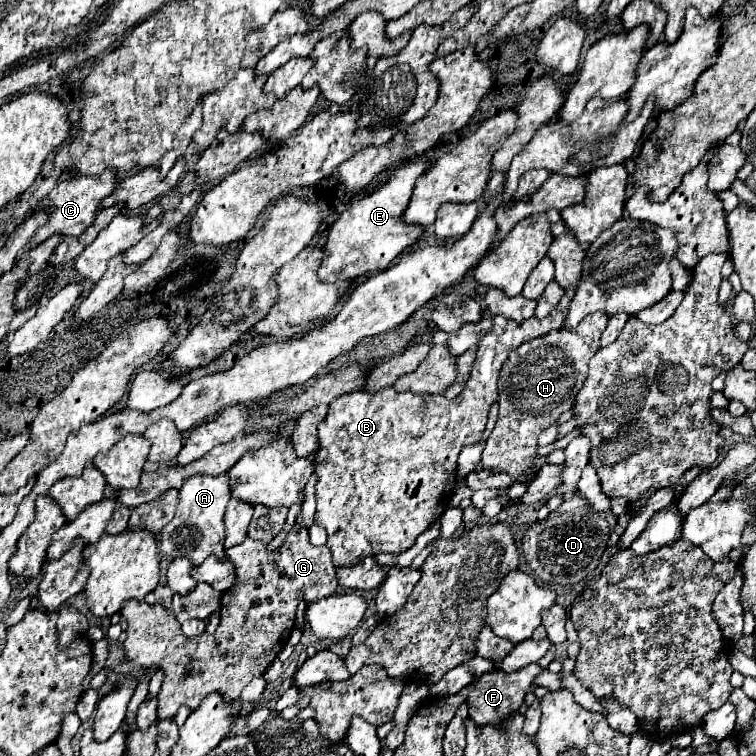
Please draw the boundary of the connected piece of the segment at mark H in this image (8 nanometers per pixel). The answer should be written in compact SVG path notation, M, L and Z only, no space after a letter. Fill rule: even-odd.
M602 312L590 314L576 330L550 330L544 336L538 336L530 342L524 342L516 350L510 352L506 358L500 380L498 380L498 404L500 404L500 416L496 420L496 426L486 442L484 454L482 454L482 466L486 470L502 470L514 478L524 478L524 472L534 464L536 460L536 438L542 430L546 430L550 424L554 424L560 414L568 412L574 406L574 398L578 390L582 388L586 374L588 374L588 362L590 358L600 350L600 336L606 330L608 316Z

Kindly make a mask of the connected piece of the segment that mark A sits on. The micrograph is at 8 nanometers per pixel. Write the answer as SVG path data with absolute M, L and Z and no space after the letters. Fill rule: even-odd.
M226 474L218 476L194 476L184 482L180 488L180 502L176 508L176 516L172 522L164 526L160 532L160 552L166 558L178 558L184 556L192 564L200 564L206 556L216 556L226 560L222 538L224 536L224 512L226 504L230 500L230 486Z

